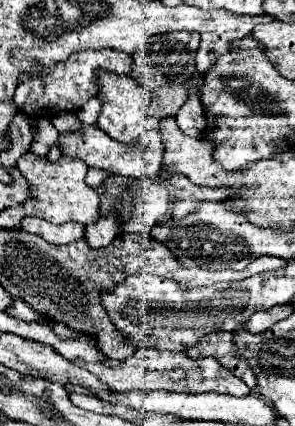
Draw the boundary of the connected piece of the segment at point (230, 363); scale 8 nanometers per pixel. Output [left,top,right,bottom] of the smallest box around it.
[187,331,255,389]

